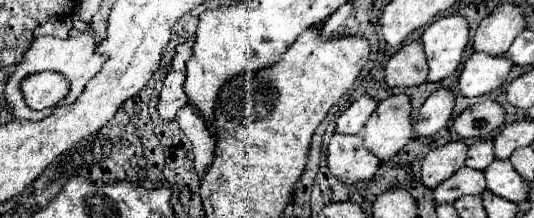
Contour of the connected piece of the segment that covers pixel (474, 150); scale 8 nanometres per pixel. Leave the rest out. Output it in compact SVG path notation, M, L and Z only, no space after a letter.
M478 141L468 149L466 165L476 171L484 171L494 161L494 145L492 141Z

